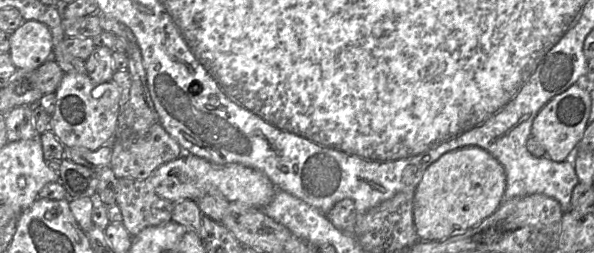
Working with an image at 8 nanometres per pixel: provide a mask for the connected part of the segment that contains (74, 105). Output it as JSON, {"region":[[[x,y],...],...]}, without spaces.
{"region":[[[65,73],[54,93],[56,101],[51,114],[51,132],[64,147],[96,150],[111,143],[121,107],[121,93],[113,80],[96,83],[87,74]]]}

